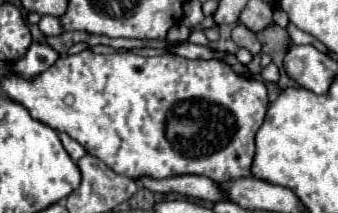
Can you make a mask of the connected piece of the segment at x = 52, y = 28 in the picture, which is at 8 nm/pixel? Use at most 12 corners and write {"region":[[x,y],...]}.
{"region":[[44,16],[38,28],[46,36],[56,36],[62,26],[54,16]]}

